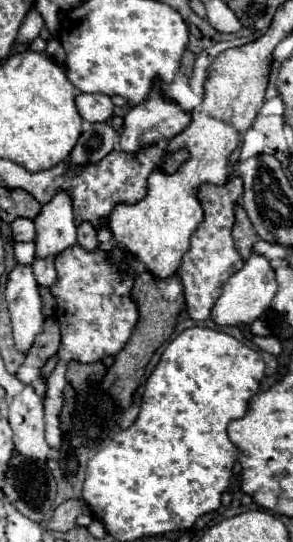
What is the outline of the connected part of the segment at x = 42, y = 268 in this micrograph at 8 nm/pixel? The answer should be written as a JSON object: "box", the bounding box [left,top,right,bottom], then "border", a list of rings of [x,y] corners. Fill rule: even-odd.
{"box":[32,258,56,288],"border":[[[36,258],[32,262],[32,272],[34,272],[34,278],[40,286],[50,288],[56,282],[56,268],[50,258]]]}

